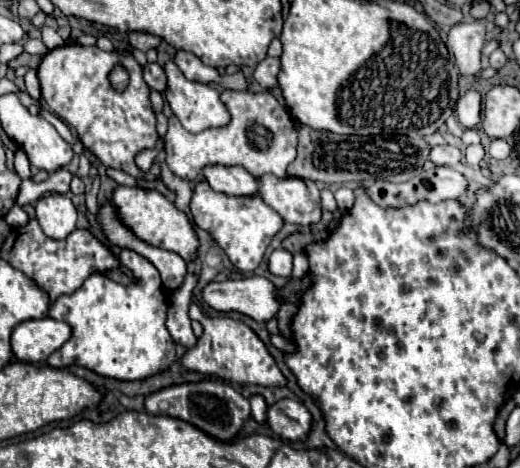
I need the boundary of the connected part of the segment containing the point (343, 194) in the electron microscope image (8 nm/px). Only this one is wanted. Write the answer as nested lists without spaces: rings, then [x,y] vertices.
[[[339,187],[335,191],[335,199],[337,199],[337,209],[339,211],[347,211],[353,205],[353,189],[351,187]]]

